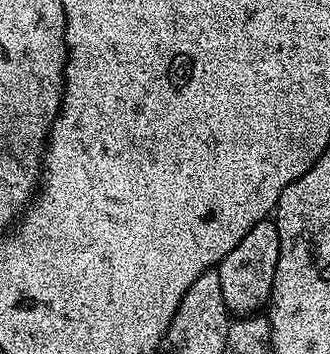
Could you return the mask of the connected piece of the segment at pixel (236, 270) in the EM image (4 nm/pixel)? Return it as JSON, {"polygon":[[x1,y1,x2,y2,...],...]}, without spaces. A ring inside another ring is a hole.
{"polygon":[[266,221,256,223,247,237,243,237,243,241,239,241,239,245,235,245,235,249,227,253,227,257,223,257,215,270,219,273,219,289,223,289,223,301,229,312,237,317,249,317,260,312,257,310,270,302,280,256,281,242,276,222]]}

